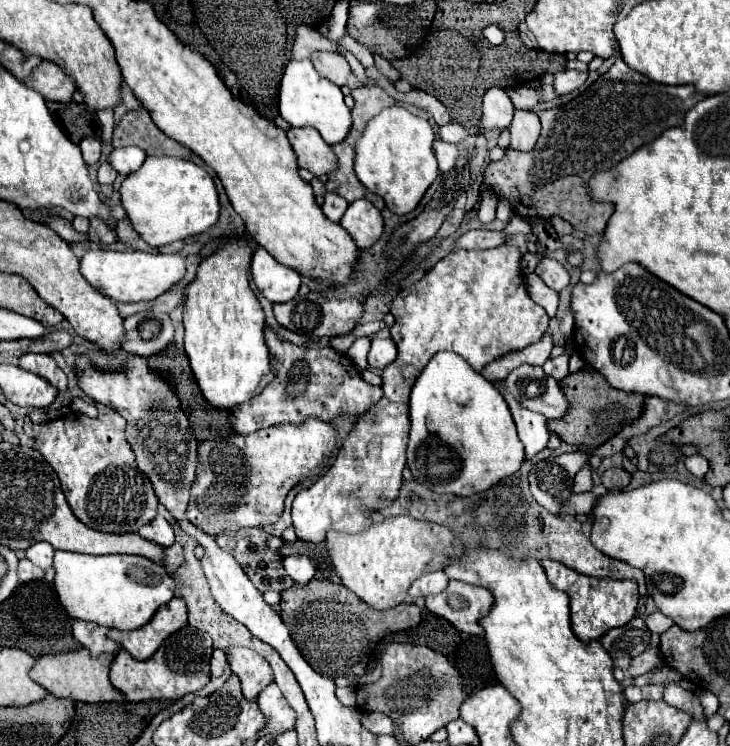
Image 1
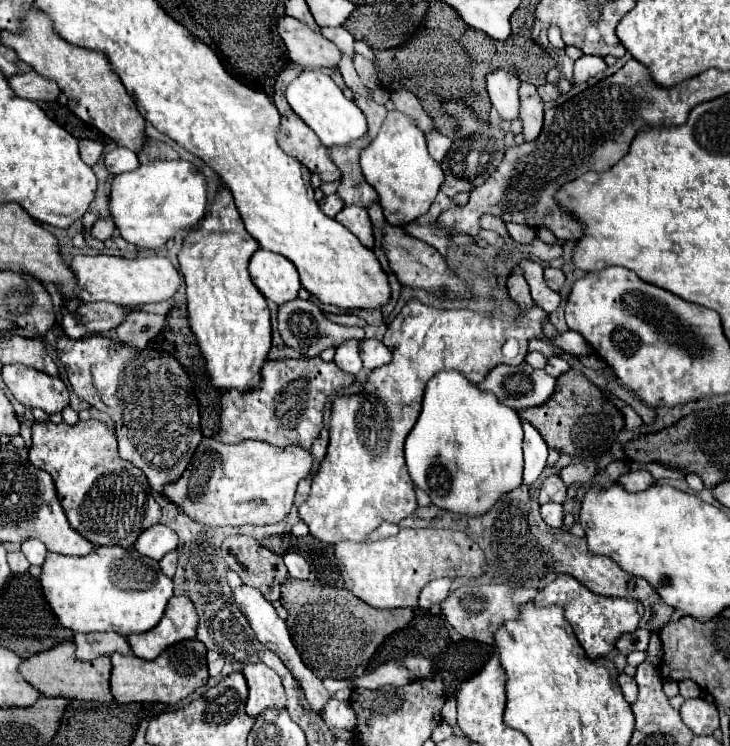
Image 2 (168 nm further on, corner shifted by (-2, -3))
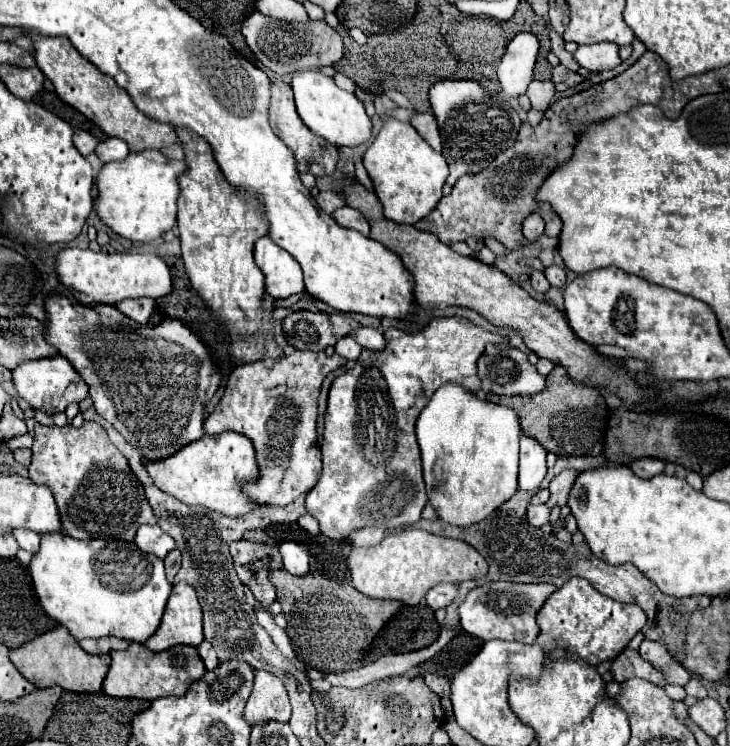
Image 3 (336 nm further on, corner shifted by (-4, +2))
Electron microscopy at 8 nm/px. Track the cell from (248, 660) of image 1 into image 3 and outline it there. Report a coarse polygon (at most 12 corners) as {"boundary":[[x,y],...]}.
{"boundary":[[256,669],[244,709],[250,725],[290,719],[288,691],[270,671]]}

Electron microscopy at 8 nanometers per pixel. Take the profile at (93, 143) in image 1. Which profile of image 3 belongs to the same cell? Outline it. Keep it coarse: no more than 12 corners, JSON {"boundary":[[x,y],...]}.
{"boundary":[[74,129],[74,145],[84,157],[94,153],[98,141],[84,129]]}

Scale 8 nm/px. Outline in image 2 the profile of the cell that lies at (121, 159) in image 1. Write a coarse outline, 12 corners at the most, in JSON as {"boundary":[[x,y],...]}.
{"boundary":[[114,148],[104,156],[110,174],[140,166],[136,152]]}

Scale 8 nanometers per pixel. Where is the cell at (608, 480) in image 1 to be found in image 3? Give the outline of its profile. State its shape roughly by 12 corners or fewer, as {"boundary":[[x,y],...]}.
{"boundary":[[636,459],[630,469],[640,479],[662,473],[664,461]]}

